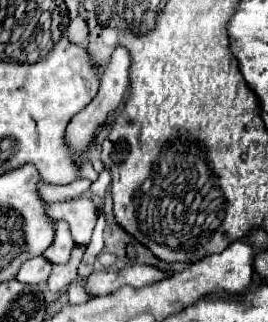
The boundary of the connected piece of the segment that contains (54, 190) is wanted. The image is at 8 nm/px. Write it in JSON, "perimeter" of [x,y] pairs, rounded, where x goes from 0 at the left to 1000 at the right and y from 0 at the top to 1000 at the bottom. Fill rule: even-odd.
{"perimeter":[[[295,553],[257,571],[146,571],[146,602],[153,602],[160,627],[190,634],[213,621],[265,621],[287,602],[317,602],[332,590],[332,578],[340,578],[340,565],[317,553]]]}

